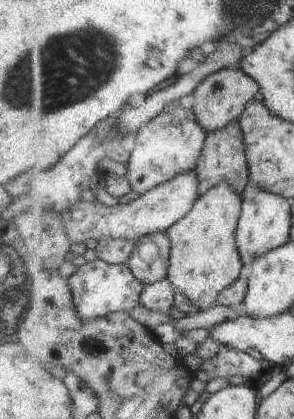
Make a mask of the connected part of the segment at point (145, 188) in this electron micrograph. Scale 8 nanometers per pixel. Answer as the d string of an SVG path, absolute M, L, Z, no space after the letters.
M193 108L163 110L151 122L142 126L137 135L136 147L127 165L129 180L134 191L143 196L179 175L194 172L205 151L208 136L208 131L197 120Z

